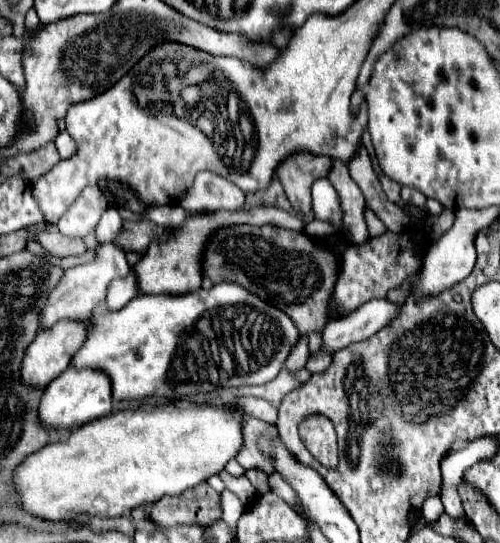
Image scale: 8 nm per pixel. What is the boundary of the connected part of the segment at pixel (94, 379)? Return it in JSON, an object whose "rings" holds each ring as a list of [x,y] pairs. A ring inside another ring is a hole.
{"rings":[[[67,368],[61,376],[57,376],[45,390],[39,402],[39,422],[55,436],[97,420],[105,416],[105,406],[111,406],[111,382],[105,372],[99,370],[71,370]]]}

